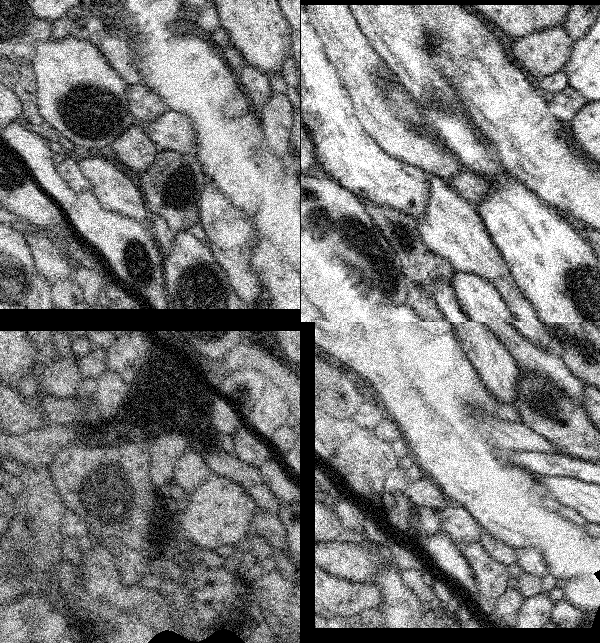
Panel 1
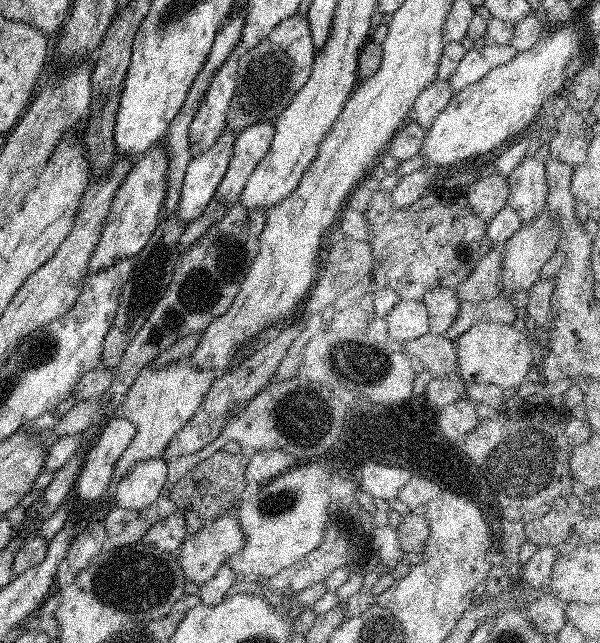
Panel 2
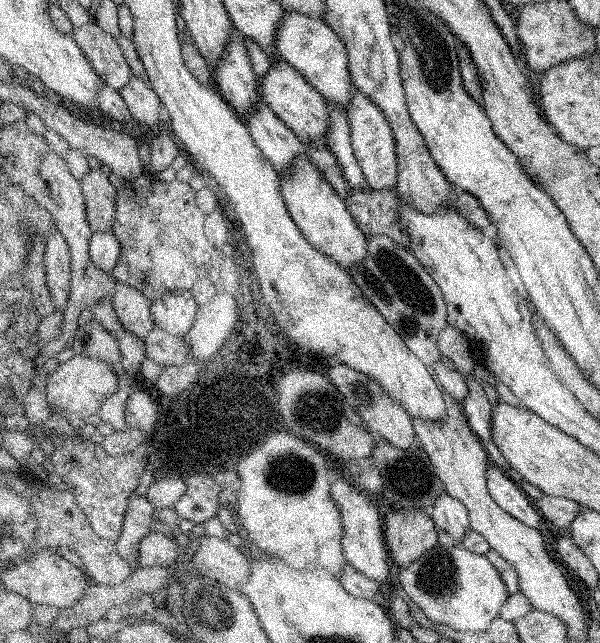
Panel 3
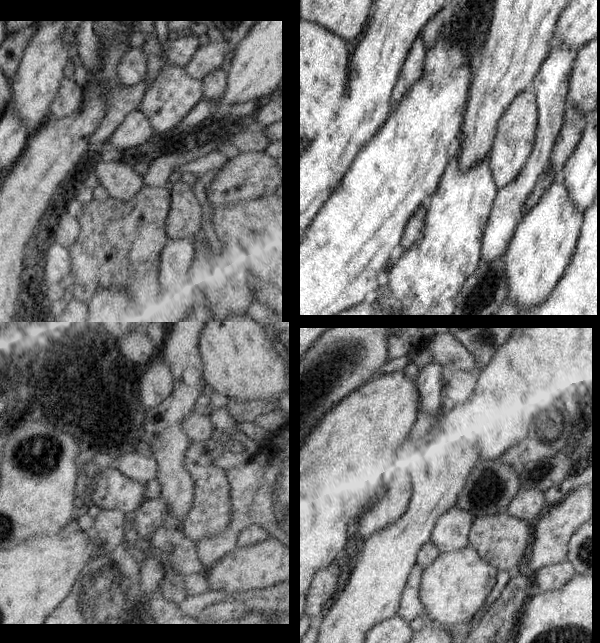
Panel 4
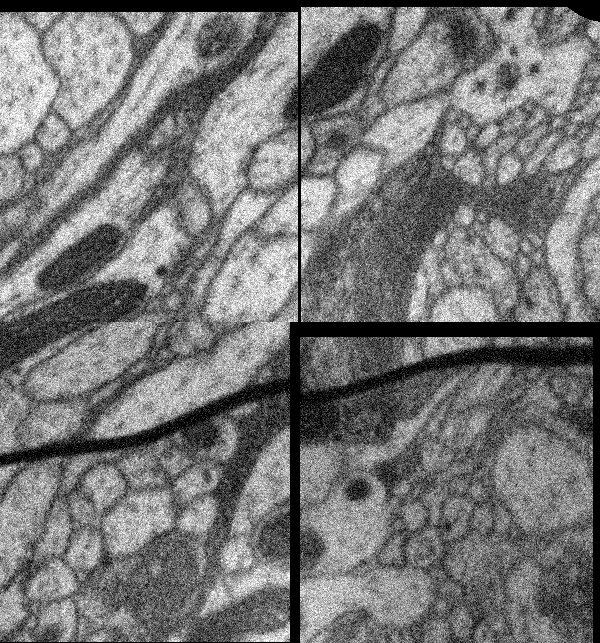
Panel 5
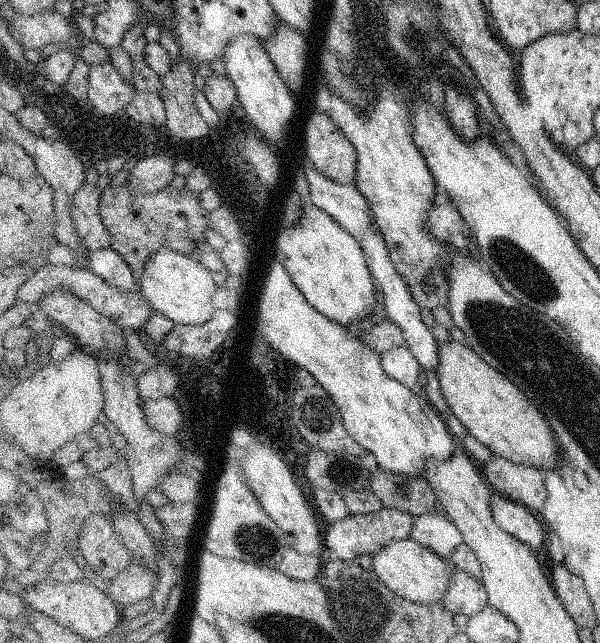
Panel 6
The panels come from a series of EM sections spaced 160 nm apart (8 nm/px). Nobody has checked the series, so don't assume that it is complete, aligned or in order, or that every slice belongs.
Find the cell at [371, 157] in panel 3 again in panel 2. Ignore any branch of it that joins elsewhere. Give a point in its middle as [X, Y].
[211, 120]

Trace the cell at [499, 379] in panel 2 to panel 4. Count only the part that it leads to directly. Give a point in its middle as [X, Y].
[236, 357]

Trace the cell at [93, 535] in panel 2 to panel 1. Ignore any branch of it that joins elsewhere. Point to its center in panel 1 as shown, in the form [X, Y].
[118, 51]

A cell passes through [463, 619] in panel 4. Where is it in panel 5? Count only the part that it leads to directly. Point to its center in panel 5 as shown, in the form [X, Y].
[140, 518]

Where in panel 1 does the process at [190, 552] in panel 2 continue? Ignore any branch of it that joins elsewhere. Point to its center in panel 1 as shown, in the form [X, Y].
[116, 193]

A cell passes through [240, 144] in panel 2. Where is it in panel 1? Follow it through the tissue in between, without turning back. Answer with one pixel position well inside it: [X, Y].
[495, 366]

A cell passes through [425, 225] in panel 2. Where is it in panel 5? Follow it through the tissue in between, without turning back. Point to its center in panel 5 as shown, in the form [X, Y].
[471, 256]

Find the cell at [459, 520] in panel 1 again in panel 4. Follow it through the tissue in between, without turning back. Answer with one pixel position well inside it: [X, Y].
[134, 132]

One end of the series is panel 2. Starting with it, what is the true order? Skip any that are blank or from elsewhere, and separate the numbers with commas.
2, 1, 3, 4, 6, 5

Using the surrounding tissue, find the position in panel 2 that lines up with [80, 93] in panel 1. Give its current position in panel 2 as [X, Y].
[131, 589]

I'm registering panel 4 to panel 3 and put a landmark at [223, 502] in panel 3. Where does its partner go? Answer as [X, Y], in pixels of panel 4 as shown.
[78, 489]

